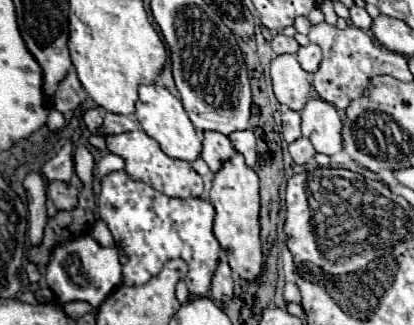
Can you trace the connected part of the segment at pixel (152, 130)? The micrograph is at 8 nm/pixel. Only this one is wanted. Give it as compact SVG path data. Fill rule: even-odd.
M140 85L134 113L136 113L136 121L140 123L142 131L148 137L152 137L154 141L158 141L166 155L170 155L174 159L182 159L182 161L194 161L200 155L200 151L202 151L200 137L196 135L184 107L182 107L182 101L176 99L166 87L162 87L162 85Z

